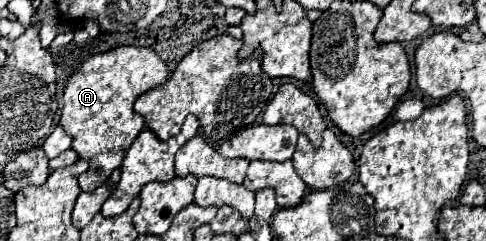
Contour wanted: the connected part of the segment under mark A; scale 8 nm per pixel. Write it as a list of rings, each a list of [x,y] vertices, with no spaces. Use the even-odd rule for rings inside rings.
[[[118,47],[118,49],[112,49],[108,53],[98,53],[98,55],[90,57],[68,79],[66,89],[64,89],[64,109],[62,109],[60,125],[74,139],[72,149],[82,159],[90,161],[90,169],[80,175],[80,189],[82,191],[94,191],[112,175],[114,169],[118,169],[122,165],[122,159],[124,159],[128,147],[132,145],[132,141],[138,137],[138,133],[144,127],[144,119],[132,109],[134,101],[142,93],[146,93],[158,85],[164,85],[168,75],[170,75],[170,71],[168,71],[166,63],[156,55],[154,49],[150,49],[150,47]]]

